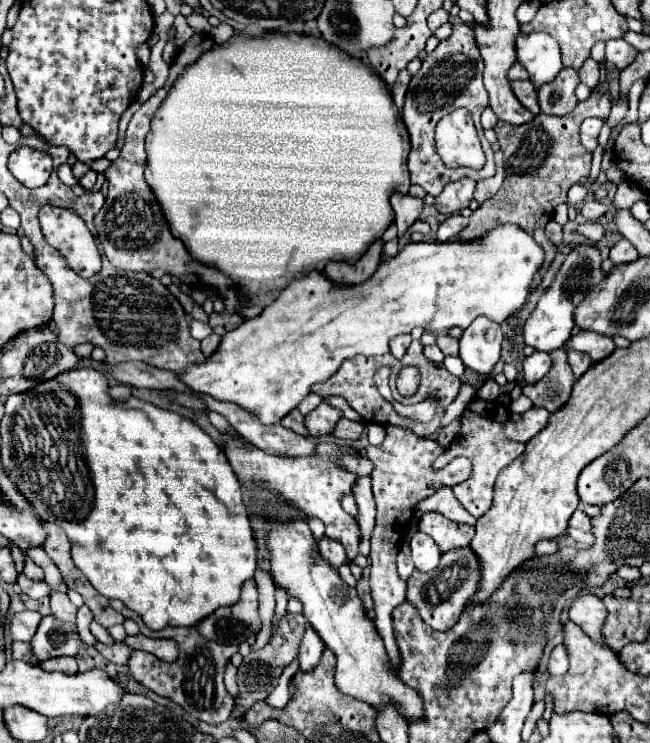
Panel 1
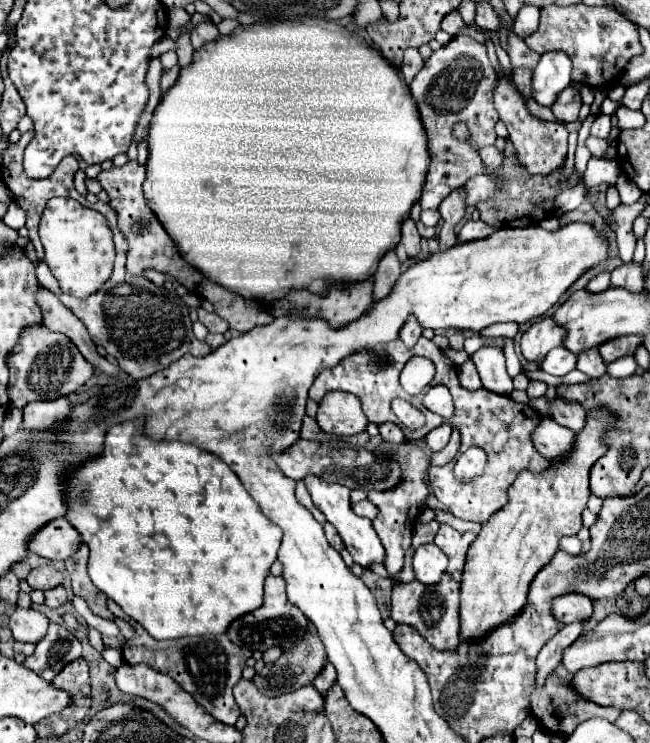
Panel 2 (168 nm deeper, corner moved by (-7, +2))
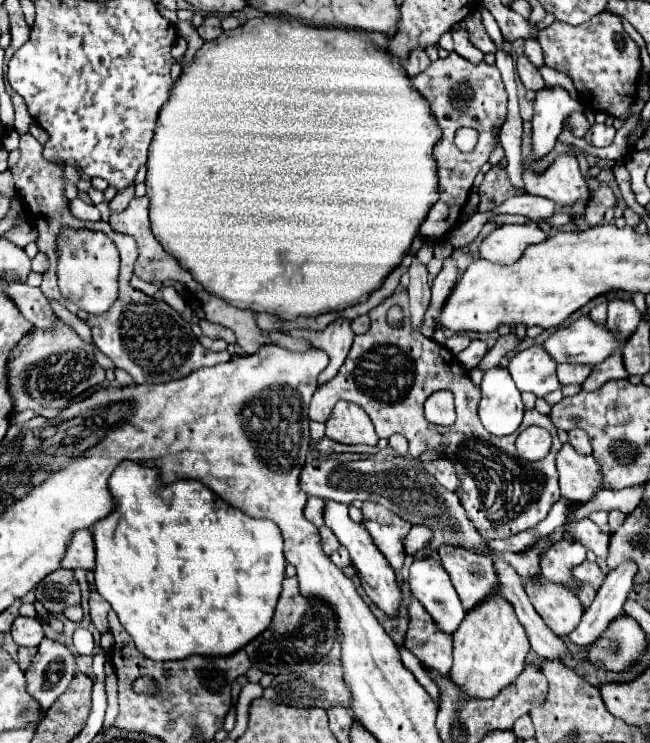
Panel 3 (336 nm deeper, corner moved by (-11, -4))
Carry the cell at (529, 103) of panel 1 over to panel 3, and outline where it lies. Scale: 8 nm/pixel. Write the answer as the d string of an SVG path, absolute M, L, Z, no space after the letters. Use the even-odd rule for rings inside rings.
M519 56L519 58L517 58L515 68L517 68L517 74L519 74L519 78L521 78L521 82L523 82L523 86L525 86L527 90L537 92L537 90L541 90L541 88L545 86L539 70L537 70L525 56Z

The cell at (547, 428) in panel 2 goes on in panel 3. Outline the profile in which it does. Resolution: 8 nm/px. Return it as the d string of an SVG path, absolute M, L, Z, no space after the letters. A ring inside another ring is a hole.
M567 442L557 452L561 496L569 502L587 502L601 488L599 464L591 454L583 456Z

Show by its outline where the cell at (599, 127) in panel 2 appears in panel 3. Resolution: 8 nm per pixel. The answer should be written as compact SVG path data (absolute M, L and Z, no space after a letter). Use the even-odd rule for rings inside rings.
M593 124L591 130L593 130L593 146L609 146L613 142L613 136L615 136L613 126Z

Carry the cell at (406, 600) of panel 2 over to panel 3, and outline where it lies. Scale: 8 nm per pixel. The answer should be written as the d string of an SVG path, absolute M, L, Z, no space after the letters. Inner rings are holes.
M413 596L407 612L409 628L405 634L405 646L421 660L425 668L431 668L439 674L447 674L451 670L453 634L439 630L431 614L427 614L421 602Z

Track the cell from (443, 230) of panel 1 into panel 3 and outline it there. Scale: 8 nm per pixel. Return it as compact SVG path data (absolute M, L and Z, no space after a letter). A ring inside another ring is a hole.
M535 222L503 224L483 238L479 244L479 254L495 264L511 264L523 254L527 244L537 244L543 238L547 236Z

